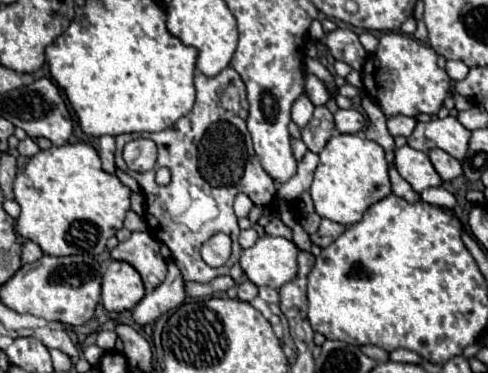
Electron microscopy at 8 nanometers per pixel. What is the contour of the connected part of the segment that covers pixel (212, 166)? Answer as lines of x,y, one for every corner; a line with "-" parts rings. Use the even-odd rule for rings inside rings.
230,66
212,78
196,72
194,86
196,86
196,104
192,112
182,116
174,126
166,130
144,134
158,146
160,168
166,166
174,174
170,184
158,186
154,182
156,170
132,172
126,168
122,160
122,148
128,140
136,138
134,134
122,134
116,138
116,168
128,172
142,186
146,198
148,230
156,240
164,242
172,250
172,258
174,262
178,262
186,282
206,284
216,276
228,274
232,264
236,264
242,254
242,248
238,244
240,228
232,210
234,196
238,192
244,192
250,198
272,200
276,194
276,184
262,170
258,156
254,154
252,148
252,138
246,128
248,118
246,86
240,74
-
216,232
224,232
232,238
232,256
220,268
212,268
204,264
200,258
200,246

